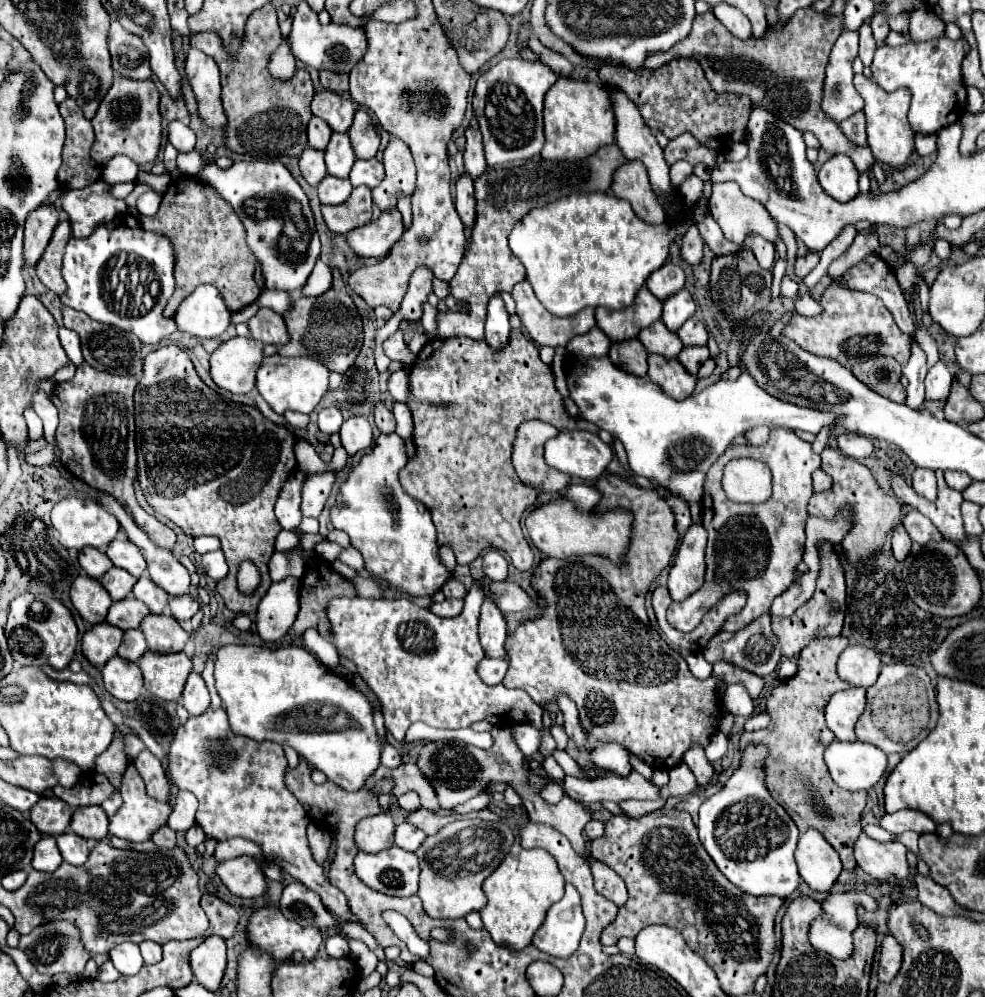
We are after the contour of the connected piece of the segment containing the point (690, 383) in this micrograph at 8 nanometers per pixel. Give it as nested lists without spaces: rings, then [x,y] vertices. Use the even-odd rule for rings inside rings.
[[[648,355],[648,377],[674,399],[690,397],[698,383],[698,377],[688,373],[678,359],[664,359],[660,355]]]

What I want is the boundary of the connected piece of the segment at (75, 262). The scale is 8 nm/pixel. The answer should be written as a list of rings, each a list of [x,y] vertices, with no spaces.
[[[124,215],[124,219],[116,219],[100,225],[90,237],[84,239],[70,237],[64,253],[64,267],[62,267],[62,275],[68,289],[64,295],[60,295],[60,301],[66,307],[86,313],[94,321],[116,325],[124,331],[134,333],[142,343],[156,345],[164,337],[170,337],[176,331],[176,321],[166,319],[162,315],[164,305],[174,293],[172,271],[174,271],[174,249],[170,241],[162,235],[144,231],[134,217]]]

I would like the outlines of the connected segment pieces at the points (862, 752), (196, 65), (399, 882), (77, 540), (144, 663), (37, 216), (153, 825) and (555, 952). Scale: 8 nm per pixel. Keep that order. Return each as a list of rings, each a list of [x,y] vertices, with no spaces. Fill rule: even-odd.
[[[832,741],[824,753],[832,779],[848,791],[874,787],[886,771],[886,755],[862,741]]]
[[[188,47],[186,61],[184,61],[188,83],[196,95],[198,115],[206,127],[222,129],[228,123],[226,113],[220,101],[220,73],[218,65],[212,57],[206,57],[200,49]]]
[[[396,845],[374,855],[358,851],[354,867],[356,875],[378,893],[410,897],[418,891],[418,857]]]
[[[66,497],[52,509],[52,527],[58,533],[58,541],[66,549],[82,549],[82,547],[105,548],[108,543],[114,541],[120,525],[114,515],[110,515],[96,499],[90,497]]]
[[[146,651],[140,659],[144,687],[164,701],[178,701],[192,671],[192,663],[184,653]]]
[[[40,205],[34,209],[24,227],[24,265],[34,267],[42,253],[44,247],[48,247],[48,241],[52,237],[52,231],[58,223],[58,209],[52,205]]]
[[[130,763],[122,779],[122,807],[110,819],[110,833],[132,843],[150,841],[152,835],[166,825],[172,811],[170,805],[158,803],[146,795],[144,781]]]
[[[566,885],[564,897],[548,909],[542,927],[532,939],[532,945],[552,957],[568,959],[572,953],[576,953],[582,931],[584,915],[580,895],[574,885]]]

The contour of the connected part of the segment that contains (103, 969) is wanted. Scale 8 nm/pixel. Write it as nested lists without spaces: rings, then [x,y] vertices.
[[[106,961],[106,963],[102,963],[98,967],[98,979],[100,981],[116,981],[118,977],[120,977],[120,973],[116,973],[116,969],[114,969],[114,965],[110,961]]]

